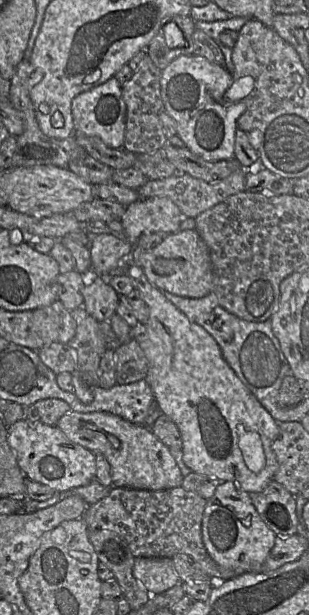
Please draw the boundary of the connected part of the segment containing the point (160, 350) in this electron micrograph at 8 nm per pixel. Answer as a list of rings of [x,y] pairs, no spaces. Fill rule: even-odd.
[[[130,265],[127,270],[127,275],[133,279],[136,289],[141,293],[141,297],[149,308],[149,319],[144,325],[138,324],[132,329],[133,337],[137,340],[142,348],[147,361],[148,372],[146,381],[149,384],[156,403],[159,405],[161,411],[169,416],[179,428],[182,437],[182,452],[183,461],[193,472],[208,476],[223,481],[233,481],[241,490],[249,494],[256,494],[262,491],[267,484],[273,480],[274,474],[278,469],[276,455],[272,449],[273,441],[279,433],[278,422],[270,415],[270,413],[261,405],[258,399],[251,393],[251,391],[238,378],[234,370],[229,366],[223,357],[222,351],[216,340],[200,325],[191,321],[183,312],[181,312],[174,304],[172,304],[157,287],[153,286],[147,279],[142,267],[137,265]]]

